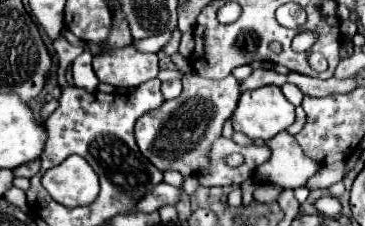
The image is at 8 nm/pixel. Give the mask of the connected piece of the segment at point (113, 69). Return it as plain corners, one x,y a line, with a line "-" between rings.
128,45
118,51
96,55
92,67
102,83
114,87
138,87
142,81
158,75
158,55
140,53
136,47

